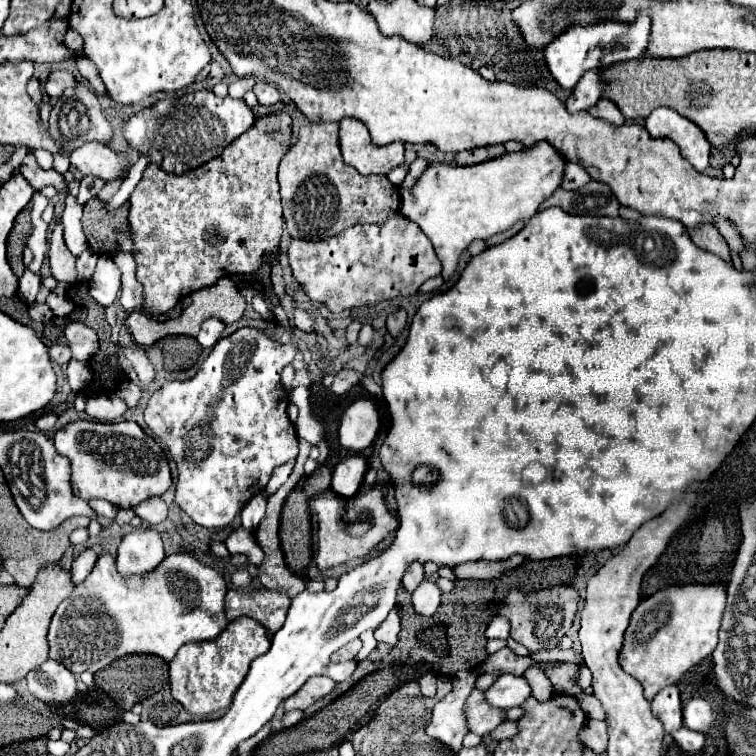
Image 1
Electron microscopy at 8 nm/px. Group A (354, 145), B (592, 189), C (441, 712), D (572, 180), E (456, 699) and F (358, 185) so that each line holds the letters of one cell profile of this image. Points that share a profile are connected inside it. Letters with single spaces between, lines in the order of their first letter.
A
B
C E
D
F

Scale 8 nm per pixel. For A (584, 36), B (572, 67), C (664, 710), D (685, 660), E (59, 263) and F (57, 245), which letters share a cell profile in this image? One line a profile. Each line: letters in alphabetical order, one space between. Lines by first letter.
A B
C
D
E F

